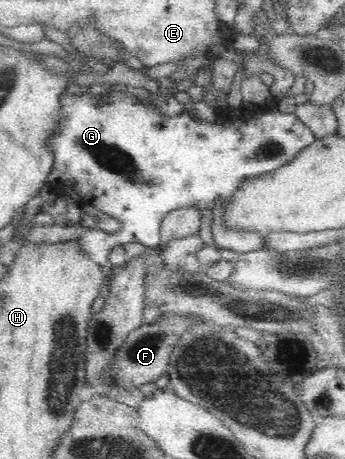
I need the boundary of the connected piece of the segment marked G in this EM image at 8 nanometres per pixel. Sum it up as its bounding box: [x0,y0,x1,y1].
[45,87,317,282]

